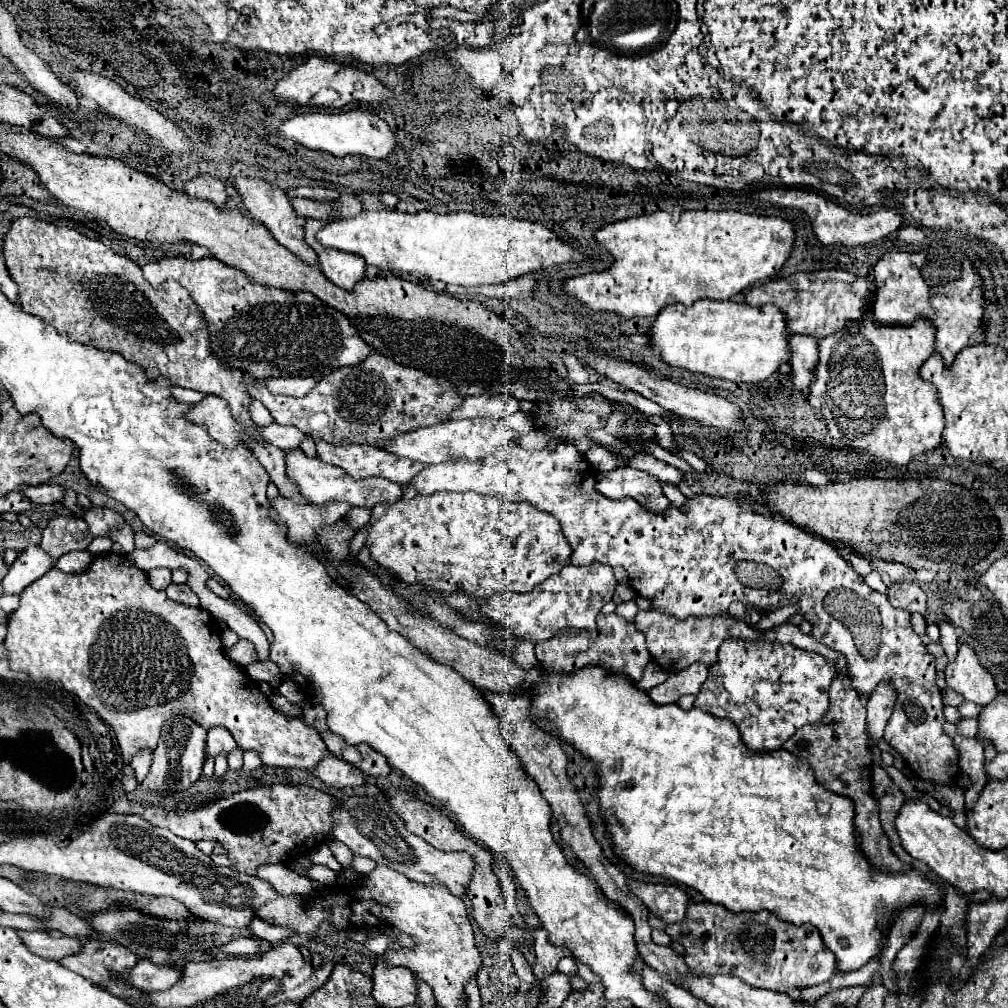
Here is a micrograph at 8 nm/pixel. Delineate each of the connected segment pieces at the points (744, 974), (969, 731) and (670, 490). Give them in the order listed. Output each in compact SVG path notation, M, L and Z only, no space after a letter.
M698 902L688 906L682 922L666 926L666 934L684 946L684 962L692 972L732 974L756 988L792 992L828 982L836 972L836 956L824 948L816 928L784 924L764 910L734 914L720 904Z
M970 718L958 724L958 734L966 736L966 738L974 738L978 734L978 718Z
M661 482L661 486L665 496L671 501L671 504L684 511L686 509L687 498L679 491L677 486L667 482Z

